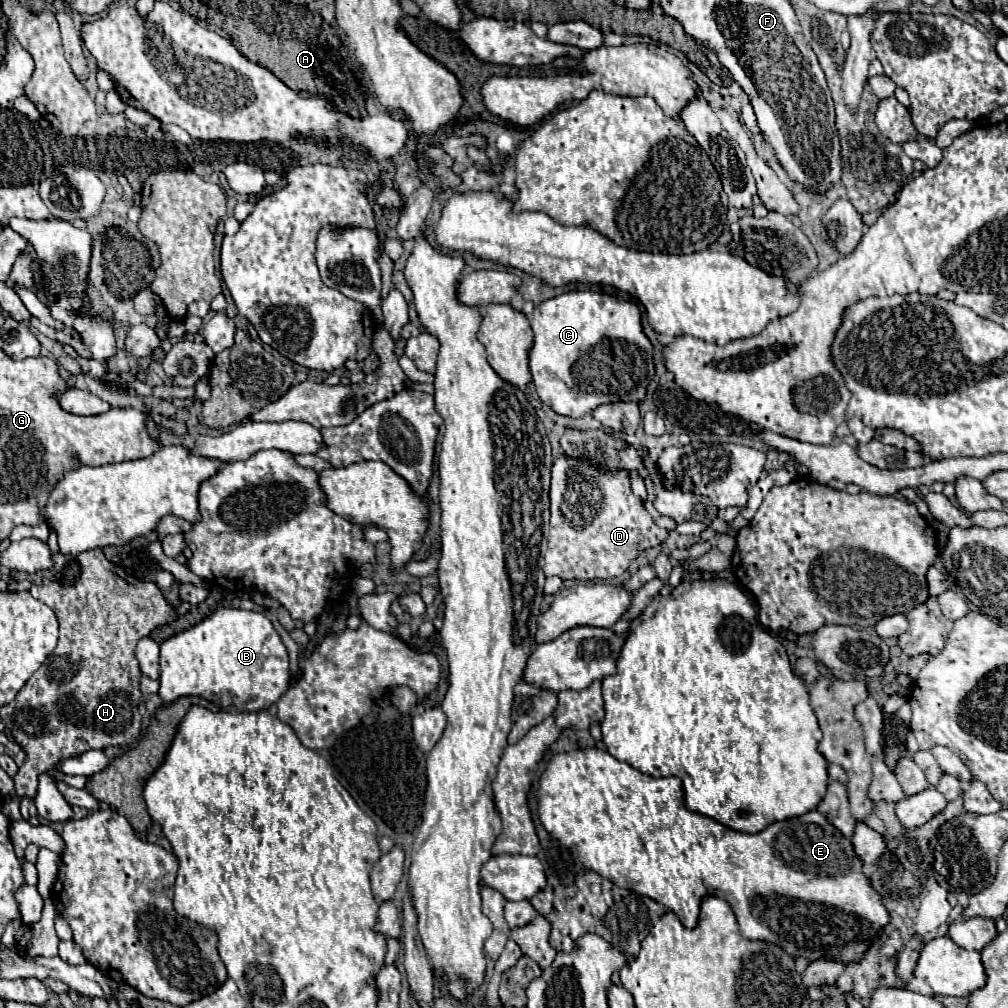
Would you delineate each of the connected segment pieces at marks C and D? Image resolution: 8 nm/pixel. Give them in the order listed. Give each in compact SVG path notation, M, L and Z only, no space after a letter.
M571 290L551 300L541 302L533 310L531 328L535 344L529 352L529 368L533 384L543 404L551 406L557 414L581 418L601 404L609 402L643 402L649 382L655 376L653 346L641 326L641 310L633 300L621 300L605 292Z
M567 456L555 460L551 476L551 532L543 568L545 576L559 576L563 580L619 578L629 568L631 560L635 560L643 550L663 544L667 536L669 532L665 528L657 528L645 506L631 492L629 476L625 474L625 470L619 470L613 478L609 478L589 460L573 460Z

